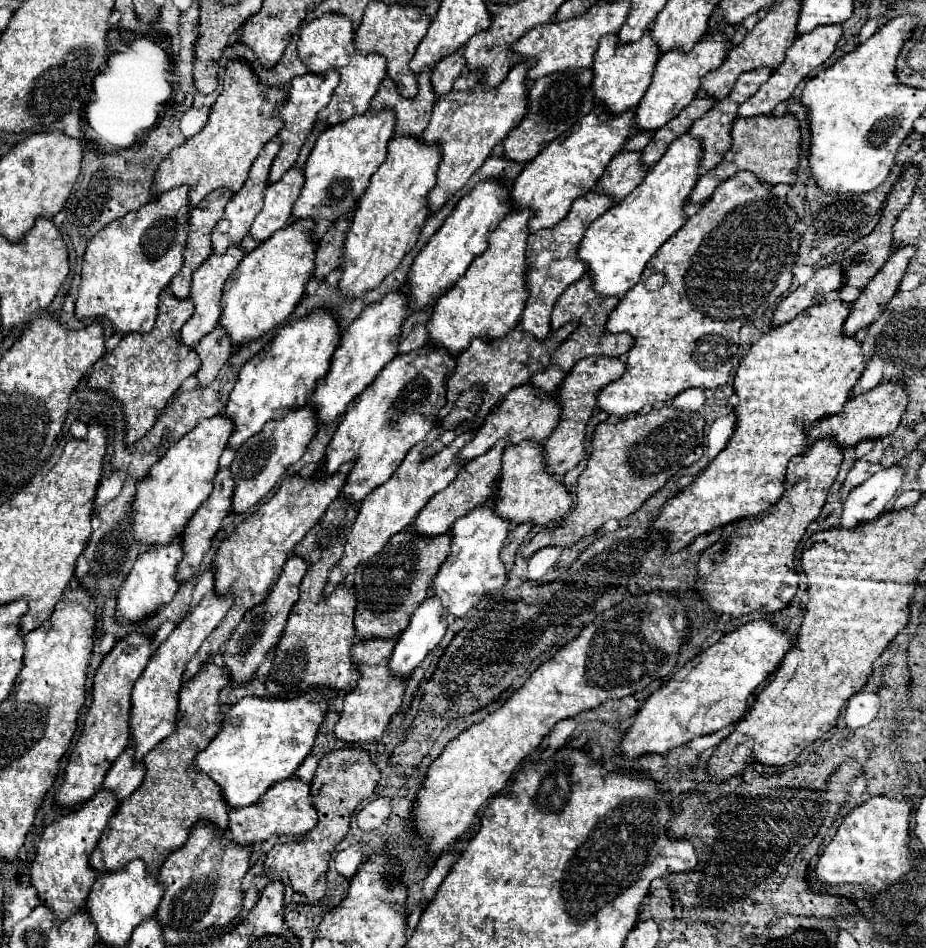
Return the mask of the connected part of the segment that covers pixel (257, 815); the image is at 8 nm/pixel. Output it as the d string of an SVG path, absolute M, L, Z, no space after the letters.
M288 778L286 782L278 782L272 786L254 806L246 806L242 810L230 810L230 838L238 844L256 844L264 842L272 834L306 834L316 824L316 808L310 796L310 784L300 778Z

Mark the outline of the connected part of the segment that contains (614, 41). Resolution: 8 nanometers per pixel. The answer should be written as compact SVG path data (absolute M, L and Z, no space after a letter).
M646 30L640 40L630 44L620 44L618 34L608 34L600 40L600 46L596 50L594 64L592 64L594 82L590 92L594 94L596 102L602 102L606 106L606 112L600 114L602 120L606 120L610 114L620 114L624 110L638 106L638 102L642 100L642 94L652 82L658 58L660 58L660 46L650 36L650 30Z

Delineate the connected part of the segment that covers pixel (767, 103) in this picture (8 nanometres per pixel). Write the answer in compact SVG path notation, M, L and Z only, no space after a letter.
M840 24L818 26L816 30L812 30L812 32L808 32L808 34L800 34L800 36L794 40L792 48L788 50L786 60L778 66L778 70L774 70L774 74L770 76L770 80L768 80L750 100L746 100L746 102L740 106L738 116L748 118L748 116L758 116L758 114L770 114L780 102L786 102L786 100L792 96L794 88L796 88L814 68L822 66L822 64L832 56L832 52L836 50L836 44L838 44L838 40L840 40L840 36L842 36L842 26L840 26Z

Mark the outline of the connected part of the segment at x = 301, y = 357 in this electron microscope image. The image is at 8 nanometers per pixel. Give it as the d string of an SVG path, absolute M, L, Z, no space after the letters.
M318 308L300 320L284 324L274 334L276 336L242 366L224 408L224 414L236 424L230 438L232 448L240 448L252 434L258 434L266 422L278 420L294 410L294 406L306 404L318 378L328 374L332 354L340 346L338 318L326 308Z

